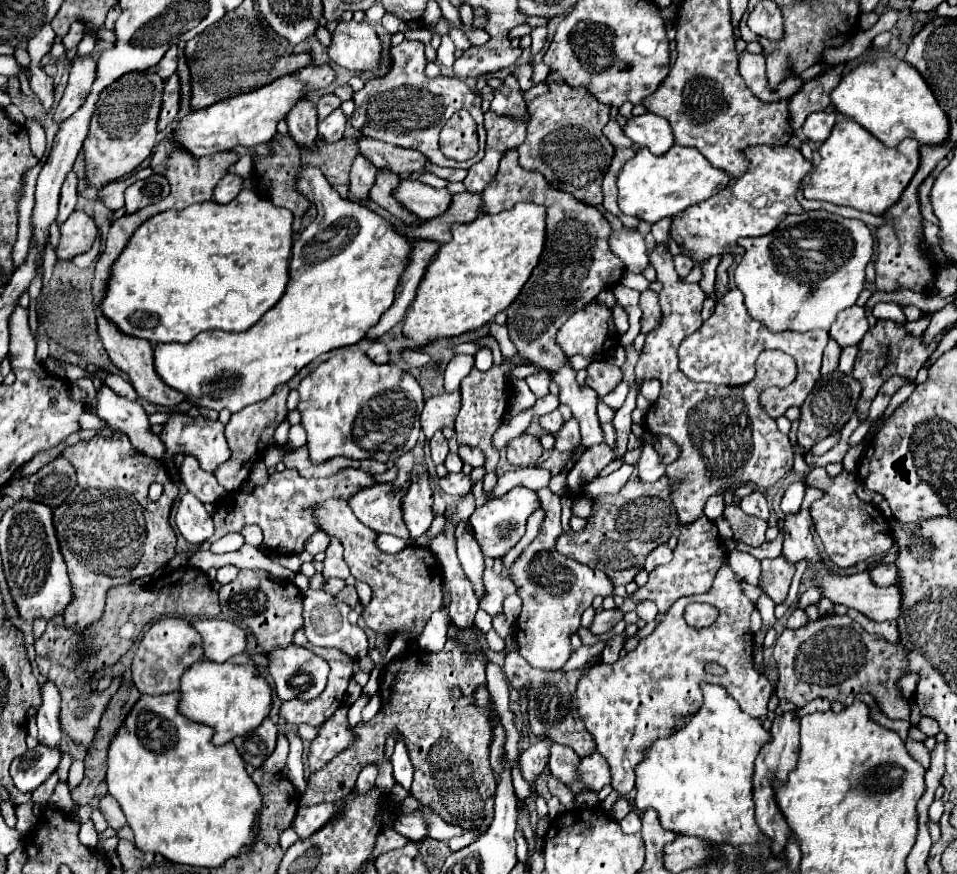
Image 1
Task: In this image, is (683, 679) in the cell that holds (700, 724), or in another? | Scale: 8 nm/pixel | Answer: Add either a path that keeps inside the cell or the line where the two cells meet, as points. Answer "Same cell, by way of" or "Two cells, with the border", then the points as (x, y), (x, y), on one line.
Two cells, with the border (675, 734), (675, 731), (683, 728), (699, 710), (699, 707), (702, 707), (703, 692), (701, 683), (706, 681), (715, 684)

